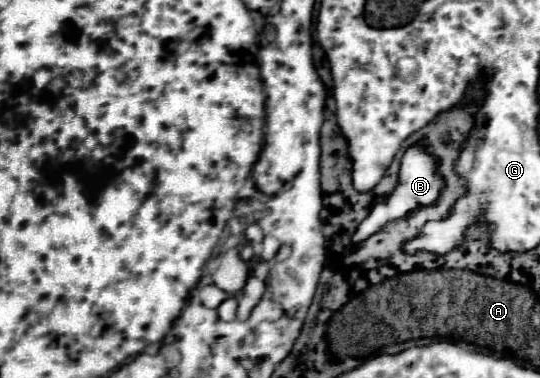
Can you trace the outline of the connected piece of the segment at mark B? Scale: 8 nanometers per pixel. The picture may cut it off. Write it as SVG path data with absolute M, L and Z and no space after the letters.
M422 139L414 145L410 145L402 157L400 163L400 171L398 171L398 183L394 187L394 191L390 195L386 195L380 203L376 203L372 207L372 211L366 215L366 219L356 227L354 235L352 235L352 251L358 249L360 243L364 243L366 239L370 239L372 235L376 235L378 231L382 231L382 227L386 227L392 221L404 219L408 215L412 215L418 207L432 207L438 205L442 191L446 187L444 177L438 173L440 167L440 159L428 151L428 141Z

